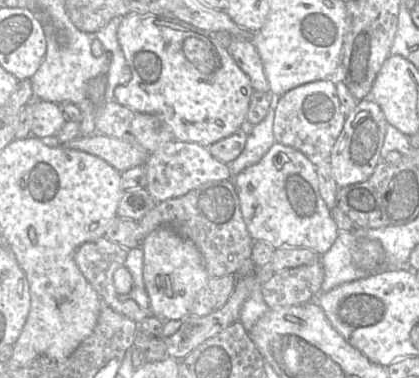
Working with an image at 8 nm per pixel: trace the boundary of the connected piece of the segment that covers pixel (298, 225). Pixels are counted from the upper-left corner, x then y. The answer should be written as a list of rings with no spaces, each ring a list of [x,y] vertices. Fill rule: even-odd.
[[[275,142],[258,163],[243,170],[233,178],[233,181],[240,200],[243,219],[254,241],[265,241],[275,249],[308,248],[320,256],[334,244],[339,229],[320,195],[316,165],[299,150]]]

